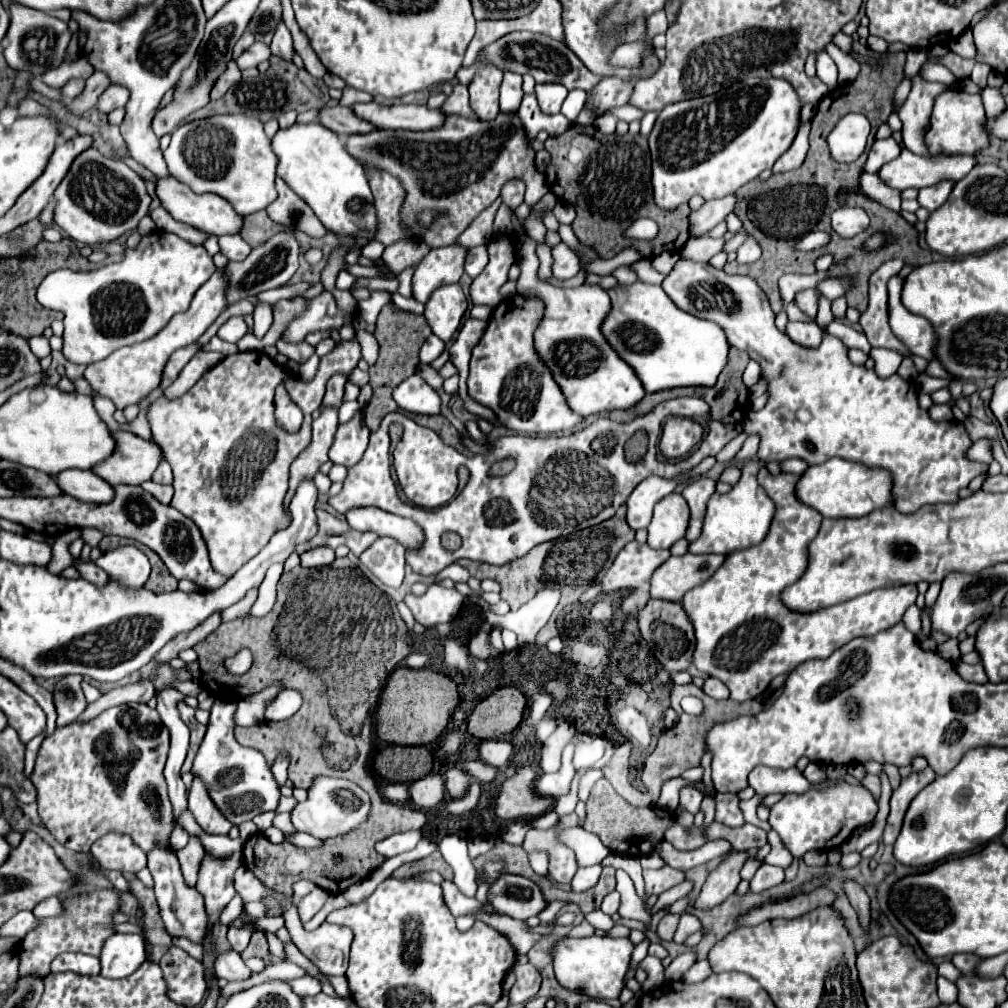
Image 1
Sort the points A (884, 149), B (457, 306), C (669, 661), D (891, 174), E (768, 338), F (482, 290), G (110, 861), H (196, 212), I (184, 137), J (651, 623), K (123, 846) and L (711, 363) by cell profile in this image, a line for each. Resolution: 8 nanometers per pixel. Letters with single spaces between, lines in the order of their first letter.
A
B
C J
D
E
F
G K
H
I
L

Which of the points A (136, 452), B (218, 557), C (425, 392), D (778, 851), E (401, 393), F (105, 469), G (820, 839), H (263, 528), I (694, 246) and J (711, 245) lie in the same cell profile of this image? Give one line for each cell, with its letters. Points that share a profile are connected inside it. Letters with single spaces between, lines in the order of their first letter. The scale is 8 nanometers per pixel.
A F
B H
C E
D
G
I J

